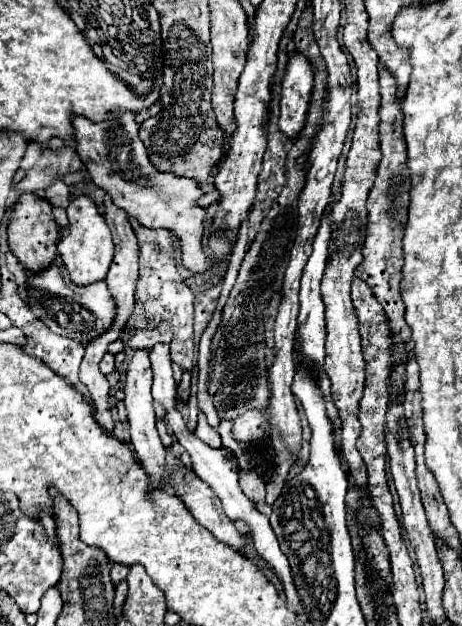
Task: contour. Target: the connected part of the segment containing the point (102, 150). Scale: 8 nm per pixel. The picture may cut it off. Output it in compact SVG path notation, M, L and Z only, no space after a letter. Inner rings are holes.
M132 112L108 114L102 124L94 124L82 116L74 118L78 154L88 168L94 184L110 194L112 202L126 210L128 216L136 218L146 228L172 230L182 248L182 266L194 274L204 274L214 266L214 260L206 256L202 248L206 210L198 206L198 198L204 196L198 182L184 176L158 172L150 164L150 156L138 138L138 124Z

